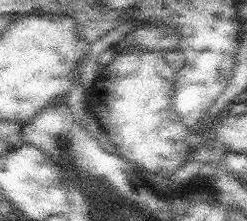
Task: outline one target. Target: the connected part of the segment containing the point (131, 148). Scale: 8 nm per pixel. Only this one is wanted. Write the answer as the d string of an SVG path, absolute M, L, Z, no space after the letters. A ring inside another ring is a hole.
M137 45L131 47L130 49L116 52L115 56L113 57L113 62L110 62L107 66L100 69L97 80L95 80L92 88L88 90L85 108L92 111L92 114L96 116L97 127L107 131L107 135L105 135L107 142L115 144L115 147L121 153L121 155L127 157L135 168L136 166L141 166L142 171L147 178L150 174L161 174L161 176L165 176L169 184L169 176L171 176L175 170L185 165L187 161L193 160L194 149L189 148L189 140L187 140L187 136L189 136L190 132L174 109L174 96L176 93L175 77L177 77L178 71L173 69L173 67L167 63L165 60L165 53L166 52L162 51L161 49L144 49L143 47Z

